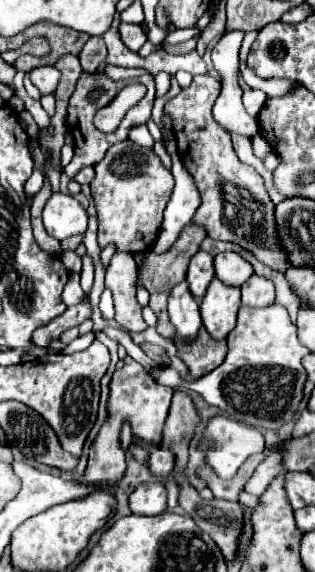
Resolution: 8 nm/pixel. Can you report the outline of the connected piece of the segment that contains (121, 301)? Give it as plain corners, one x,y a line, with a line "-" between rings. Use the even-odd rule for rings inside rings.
114,253
106,269
106,287
114,295
114,319
128,331
146,329
142,319
142,305
136,301
136,279
138,271
132,255

